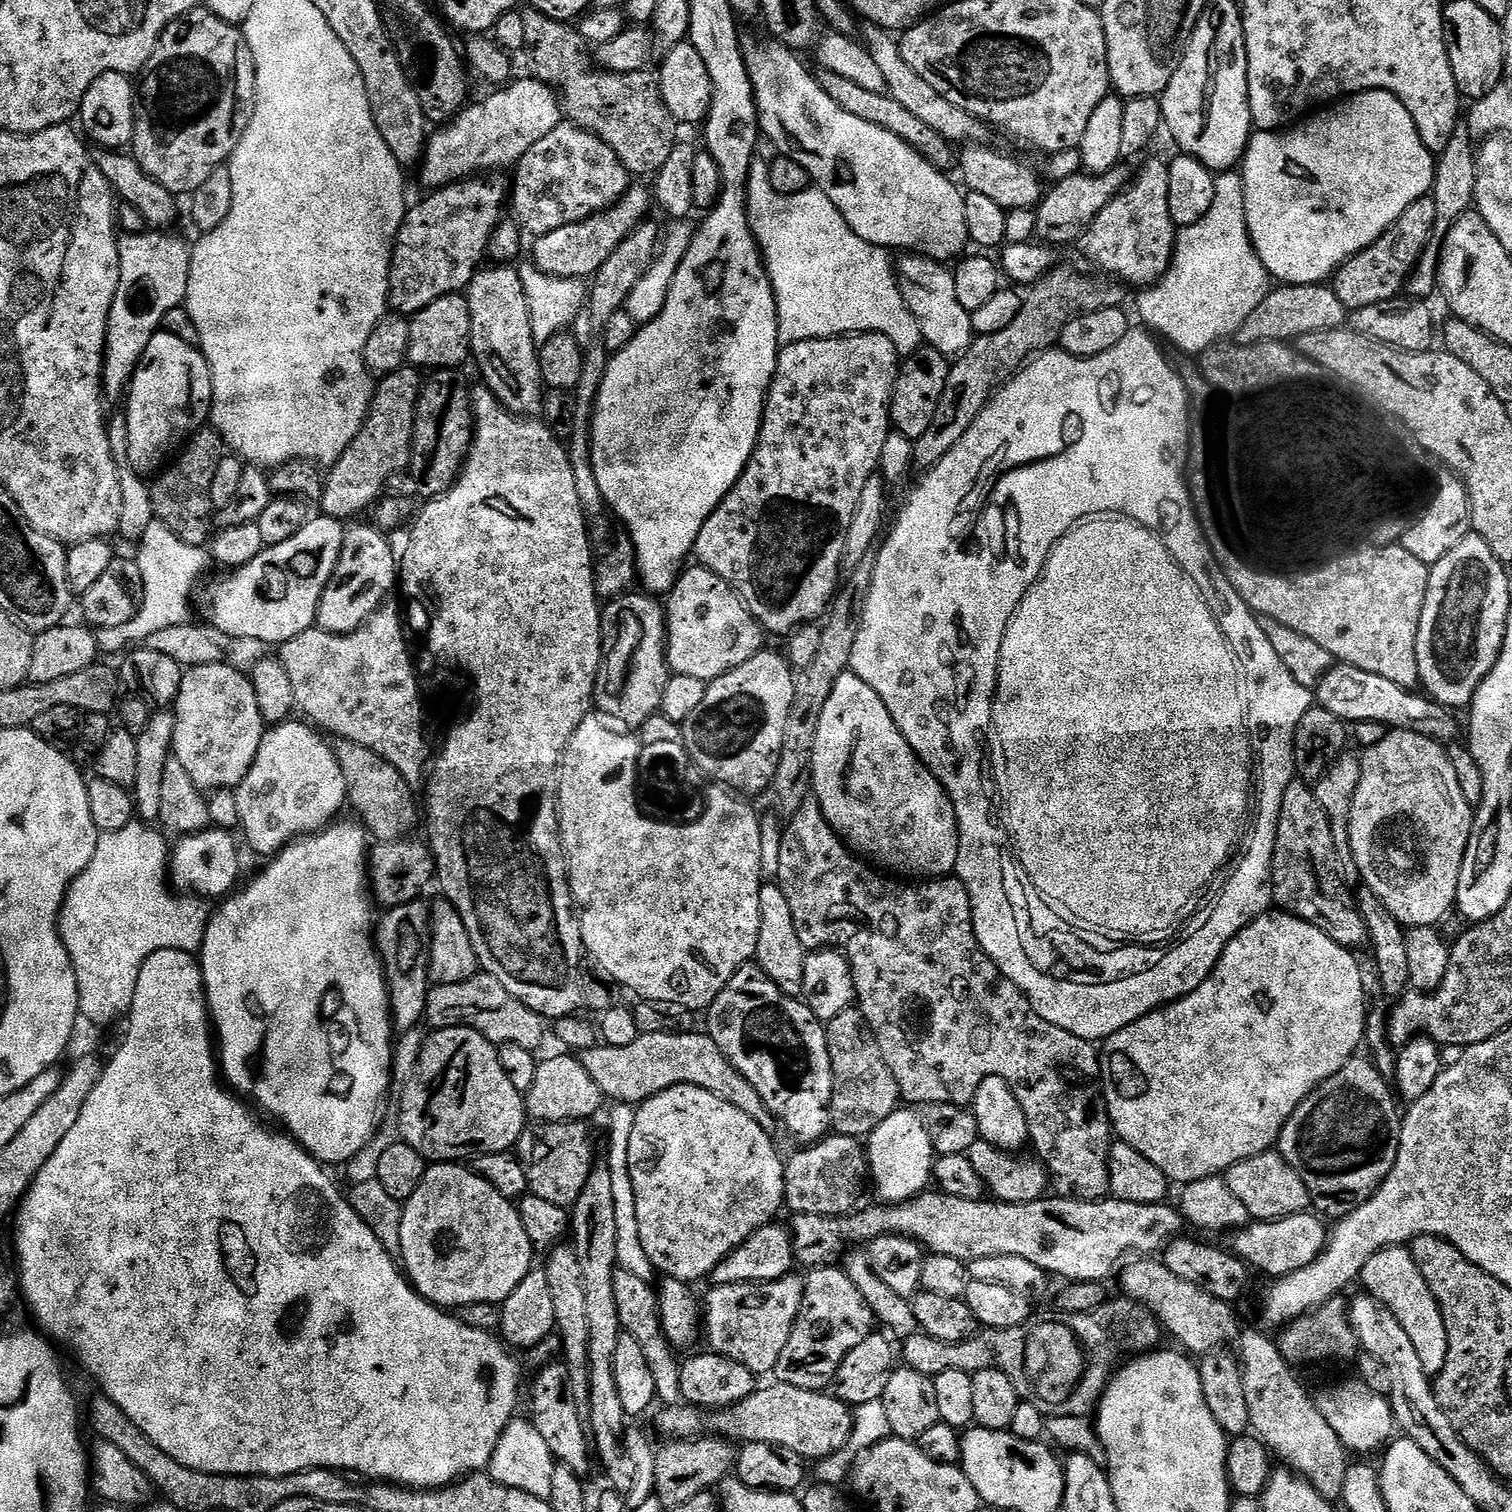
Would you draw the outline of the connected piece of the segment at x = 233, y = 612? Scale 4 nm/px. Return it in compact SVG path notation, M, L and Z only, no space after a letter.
M323 514L311 517L303 527L299 528L290 538L285 542L269 545L261 551L256 558L251 559L244 567L235 569L232 573L226 574L224 578L220 579L217 583L210 583L202 594L202 610L207 620L220 632L232 636L234 638L246 638L248 640L256 640L266 644L273 644L279 646L289 641L290 638L297 637L302 634L306 629L312 628L316 623L317 603L321 600L321 594L324 593L325 586L328 585L329 579L332 577L333 570L337 568L337 562L340 560L342 542L344 541L344 533L346 526L343 521L332 519Z

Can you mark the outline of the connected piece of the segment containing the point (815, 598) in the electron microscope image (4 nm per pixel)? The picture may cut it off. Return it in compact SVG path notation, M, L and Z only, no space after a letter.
M857 332L850 336L831 336L821 340L803 340L781 347L776 354L774 378L768 387L768 397L764 399L764 417L760 423L758 442L734 486L722 498L722 502L706 518L706 526L702 526L702 534L698 534L694 556L703 567L708 568L718 578L722 578L740 595L748 612L756 619L765 633L777 632L782 638L796 629L819 621L827 613L841 583L842 565L844 562L844 543L846 530L850 526L850 518L854 518L854 510L858 510L858 498L862 498L862 490L872 476L877 475L882 458L882 450L888 441L892 426L892 391L896 381L898 357L894 350L894 342L882 334L873 332Z

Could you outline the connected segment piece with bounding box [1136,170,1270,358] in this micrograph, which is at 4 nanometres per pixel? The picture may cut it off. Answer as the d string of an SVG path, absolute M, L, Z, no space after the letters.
M1229 170L1227 172L1221 172L1216 176L1216 181L1214 182L1214 203L1211 204L1210 210L1206 210L1204 217L1198 218L1198 222L1194 222L1189 228L1179 229L1176 238L1176 247L1172 249L1172 262L1168 273L1165 274L1157 284L1153 284L1151 288L1143 289L1143 291L1137 295L1140 297L1136 300L1136 308L1140 311L1140 320L1145 324L1141 325L1143 325L1145 329L1151 330L1157 337L1165 336L1178 351L1189 352L1193 358L1196 358L1199 357L1201 353L1207 351L1208 348L1215 346L1221 341L1227 341L1229 338L1235 337L1236 331L1242 326L1242 322L1246 322L1246 318L1250 318L1251 312L1261 304L1262 298L1268 296L1269 291L1269 274L1262 266L1262 262L1258 258L1258 254L1252 245L1252 239L1248 234L1246 208L1244 206L1244 177L1239 171Z

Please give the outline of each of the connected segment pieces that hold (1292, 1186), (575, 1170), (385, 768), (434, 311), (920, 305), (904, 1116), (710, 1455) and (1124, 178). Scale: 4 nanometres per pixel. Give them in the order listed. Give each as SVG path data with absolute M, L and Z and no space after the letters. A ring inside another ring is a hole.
M1269 1150L1261 1156L1252 1156L1248 1160L1238 1162L1228 1169L1226 1179L1234 1198L1238 1198L1242 1206L1246 1206L1253 1221L1280 1220L1309 1207L1308 1187L1302 1182L1302 1178L1298 1178L1296 1171L1280 1157L1279 1151Z
M532 1122L525 1127L524 1133L520 1135L518 1159L522 1170L526 1170L526 1182L531 1195L546 1198L546 1202L554 1202L554 1206L563 1208L575 1204L594 1167L588 1127L584 1122Z
M337 739L334 744L336 758L340 763L342 778L346 782L347 803L357 812L359 823L369 837L380 842L403 840L416 824L416 804L412 801L413 785L394 770L388 762L378 758L374 750L358 746L358 742ZM376 836L376 837L375 837Z
M457 294L454 296L443 296L438 302L430 302L421 312L408 320L410 326L410 346L408 347L408 364L417 370L456 370L459 364L469 363L472 350L472 339L470 338L470 306L467 295Z
M919 254L901 255L901 260L895 261L896 281L900 287L902 298L906 302L906 306L910 310L910 314L914 314L914 318L920 327L920 335L923 343L927 347L938 350L943 356L955 358L961 352L965 352L971 346L974 333L972 331L972 314L966 310L962 310L961 304L958 303L958 297L954 291L954 278L952 272L949 271L941 261L929 260L928 257Z
M898 1108L873 1130L866 1140L869 1175L883 1203L911 1200L925 1191L931 1183L935 1148L930 1142L925 1121L908 1108Z
M711 1434L701 1435L695 1440L679 1440L668 1442L663 1445L665 1448L655 1453L655 1460L650 1465L652 1471L651 1479L654 1481L654 1496L659 1500L665 1509L674 1510L690 1498L698 1498L698 1494L715 1489L733 1471L736 1462L737 1449L729 1441Z
M1124 166L1111 168L1101 176L1077 174L1064 181L1053 183L1045 191L1043 200L1036 208L1038 226L1035 239L1045 245L1072 244L1075 245L1084 232L1092 225L1094 218L1118 195L1128 187L1130 172Z

